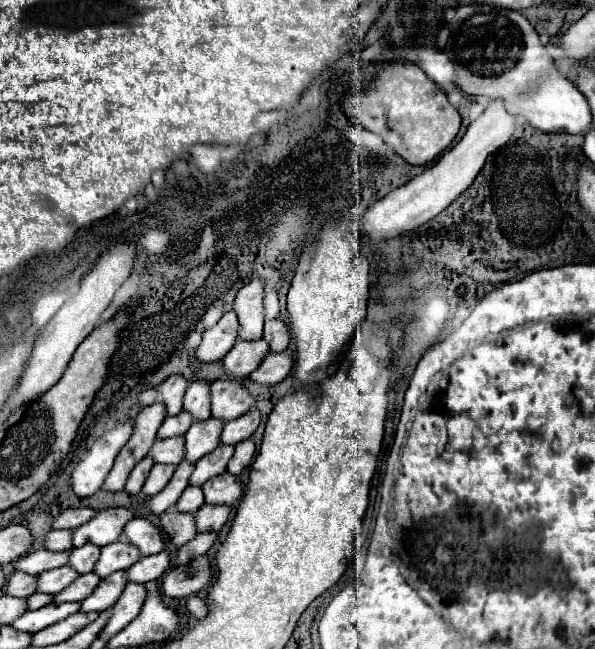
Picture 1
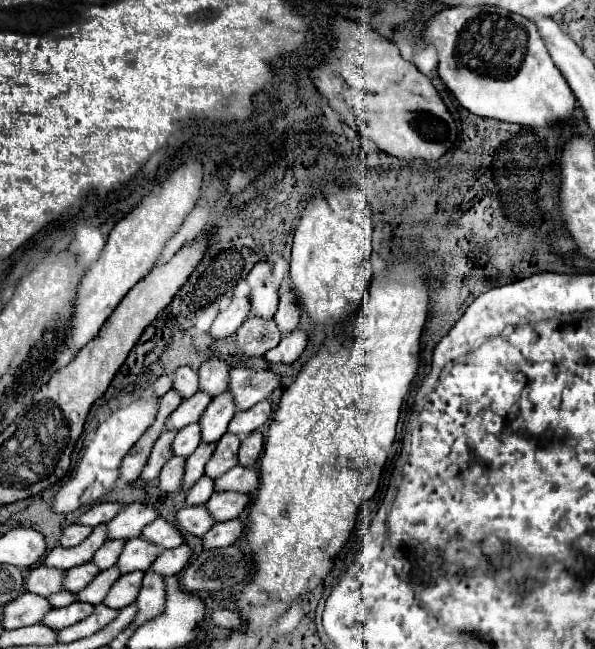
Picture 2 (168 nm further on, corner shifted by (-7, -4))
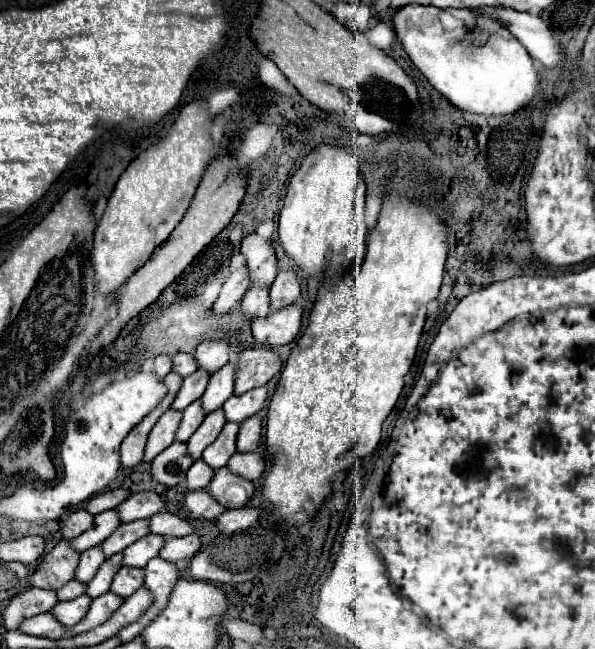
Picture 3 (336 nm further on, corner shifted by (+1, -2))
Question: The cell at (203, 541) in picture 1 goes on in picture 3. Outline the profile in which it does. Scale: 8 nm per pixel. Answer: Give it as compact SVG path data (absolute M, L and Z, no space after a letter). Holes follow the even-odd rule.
M238 507L238 509L228 509L226 513L222 513L218 517L218 527L220 531L226 533L236 533L236 531L244 531L248 529L254 521L258 521L260 517L260 509L258 507Z

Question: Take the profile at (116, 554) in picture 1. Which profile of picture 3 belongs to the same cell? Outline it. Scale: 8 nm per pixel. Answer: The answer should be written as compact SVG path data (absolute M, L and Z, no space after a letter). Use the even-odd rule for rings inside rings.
M146 535L144 539L132 543L128 549L124 549L124 565L128 567L146 567L146 563L160 553L164 547L166 537L162 535Z

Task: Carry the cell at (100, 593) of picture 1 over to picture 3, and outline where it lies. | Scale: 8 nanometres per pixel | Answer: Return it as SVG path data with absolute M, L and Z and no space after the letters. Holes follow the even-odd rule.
M122 567L116 573L110 591L116 593L116 595L120 595L120 597L130 597L138 587L142 587L142 583L144 583L144 569Z

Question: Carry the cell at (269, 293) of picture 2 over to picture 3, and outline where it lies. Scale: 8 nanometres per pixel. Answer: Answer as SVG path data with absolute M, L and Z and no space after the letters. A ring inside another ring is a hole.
M250 233L242 239L242 253L248 265L252 283L270 287L278 273L272 241L262 239L258 233Z

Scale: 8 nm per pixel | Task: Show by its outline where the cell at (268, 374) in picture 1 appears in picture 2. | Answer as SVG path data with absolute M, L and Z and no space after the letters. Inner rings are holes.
M294 331L292 335L282 337L282 341L278 343L278 347L274 347L272 351L268 351L264 355L264 359L268 363L284 363L284 365L292 365L294 361L298 361L298 357L302 355L302 351L306 349L306 333L304 331Z

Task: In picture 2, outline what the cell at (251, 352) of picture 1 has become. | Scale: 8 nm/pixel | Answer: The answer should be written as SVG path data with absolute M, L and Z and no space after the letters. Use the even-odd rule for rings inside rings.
M248 317L234 339L238 345L238 355L262 357L280 343L280 331L274 319Z

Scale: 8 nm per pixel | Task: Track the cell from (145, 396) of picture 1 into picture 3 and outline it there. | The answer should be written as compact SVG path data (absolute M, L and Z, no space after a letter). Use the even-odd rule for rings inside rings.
M156 355L154 357L154 373L164 379L172 371L172 361L168 355Z

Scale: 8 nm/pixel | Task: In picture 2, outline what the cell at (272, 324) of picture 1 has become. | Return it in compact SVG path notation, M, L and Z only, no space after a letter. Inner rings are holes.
M288 291L280 297L280 305L278 305L278 311L274 315L274 321L276 321L282 335L288 335L288 333L298 329L300 305L298 305L298 299L292 291Z

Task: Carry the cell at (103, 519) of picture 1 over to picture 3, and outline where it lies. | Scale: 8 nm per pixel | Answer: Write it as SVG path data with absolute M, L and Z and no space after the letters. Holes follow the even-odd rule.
M142 491L142 493L132 493L122 505L118 505L118 511L122 523L130 523L136 519L150 519L152 515L160 513L164 505L166 501L162 499L162 495L154 491Z

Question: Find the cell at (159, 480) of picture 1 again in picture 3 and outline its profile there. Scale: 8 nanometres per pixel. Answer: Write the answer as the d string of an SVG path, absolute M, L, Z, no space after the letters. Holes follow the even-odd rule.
M174 441L152 461L152 477L166 487L174 487L186 477L186 471L192 463L194 457L188 453L186 443Z

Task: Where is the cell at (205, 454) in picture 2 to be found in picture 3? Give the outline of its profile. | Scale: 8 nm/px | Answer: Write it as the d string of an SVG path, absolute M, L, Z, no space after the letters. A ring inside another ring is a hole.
M216 409L214 413L208 413L202 421L202 425L194 431L194 435L188 439L188 451L194 459L200 459L202 457L202 451L218 437L218 433L222 431L226 423L226 417L224 417L224 411L222 409Z

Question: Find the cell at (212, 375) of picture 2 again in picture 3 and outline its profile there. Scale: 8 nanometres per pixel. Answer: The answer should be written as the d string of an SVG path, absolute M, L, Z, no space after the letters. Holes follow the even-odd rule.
M208 339L196 347L194 357L198 361L198 367L206 369L208 373L216 373L216 369L220 369L228 363L230 347L228 347L226 339Z

